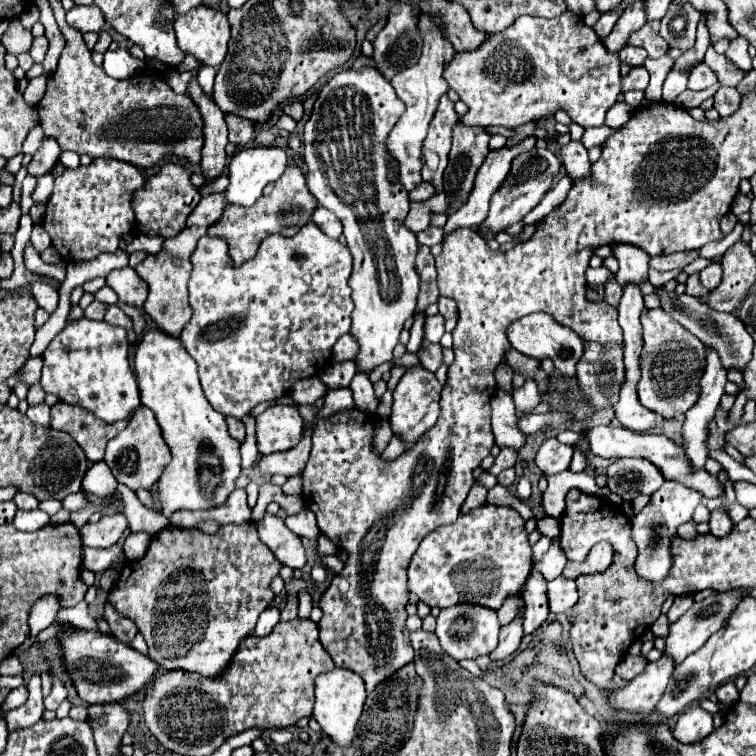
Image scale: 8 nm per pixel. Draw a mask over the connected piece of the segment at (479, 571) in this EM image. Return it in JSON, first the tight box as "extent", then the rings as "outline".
{"extent":[408,505,532,609],"outline":[[[480,505],[466,515],[460,515],[456,523],[444,525],[428,533],[408,565],[408,591],[416,593],[420,601],[430,607],[452,607],[456,603],[480,603],[490,609],[498,609],[506,595],[520,593],[532,569],[532,549],[528,545],[528,533],[524,519],[512,507]]]}

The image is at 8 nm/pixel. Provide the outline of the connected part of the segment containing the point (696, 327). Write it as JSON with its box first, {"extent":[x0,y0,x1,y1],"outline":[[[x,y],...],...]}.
{"extent":[660,293,754,369],"outline":[[[662,293],[660,295],[660,301],[662,301],[662,309],[674,319],[678,321],[684,329],[688,329],[690,333],[694,333],[704,345],[710,345],[714,347],[718,353],[720,353],[720,359],[722,359],[722,365],[728,369],[728,367],[736,367],[736,369],[744,369],[750,359],[752,359],[752,347],[754,347],[754,339],[750,337],[750,333],[746,331],[744,323],[736,317],[732,317],[730,313],[720,313],[720,311],[714,311],[714,309],[708,309],[706,305],[698,303],[696,297],[690,297],[690,295],[676,295],[676,293]]]}

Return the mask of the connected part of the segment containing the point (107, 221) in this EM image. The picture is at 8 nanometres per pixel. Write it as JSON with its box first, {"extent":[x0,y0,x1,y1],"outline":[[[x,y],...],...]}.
{"extent":[44,159,146,261],"outline":[[[94,159],[90,165],[80,165],[78,169],[64,169],[54,181],[54,191],[48,201],[48,211],[44,215],[44,227],[50,231],[52,247],[66,261],[88,261],[100,253],[114,253],[120,245],[122,235],[136,229],[136,217],[132,209],[132,195],[136,189],[146,185],[146,177],[136,165],[118,159]]]}

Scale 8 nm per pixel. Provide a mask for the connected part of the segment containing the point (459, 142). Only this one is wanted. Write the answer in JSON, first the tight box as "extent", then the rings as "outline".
{"extent":[444,121,490,211],"outline":[[[458,121],[452,129],[452,149],[448,155],[448,167],[444,171],[444,189],[452,197],[452,211],[456,211],[468,197],[474,177],[490,153],[490,133],[486,127],[464,127]]]}

